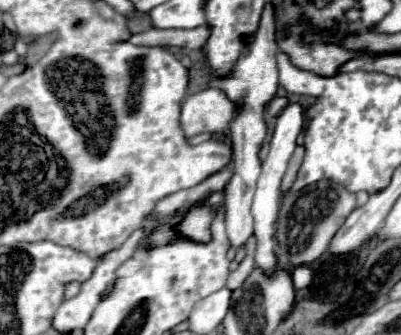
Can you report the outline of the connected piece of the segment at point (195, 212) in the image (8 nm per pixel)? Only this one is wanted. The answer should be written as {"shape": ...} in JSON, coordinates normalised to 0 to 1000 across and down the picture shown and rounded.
{"shape":[[[494,612],[494,618],[479,618],[459,660],[444,672],[444,690],[479,713],[479,719],[494,719],[494,725],[514,725],[524,719],[524,666],[529,666],[529,630],[524,618],[514,612]]]}

